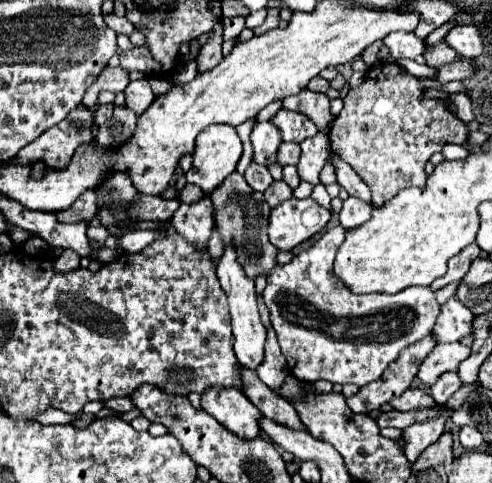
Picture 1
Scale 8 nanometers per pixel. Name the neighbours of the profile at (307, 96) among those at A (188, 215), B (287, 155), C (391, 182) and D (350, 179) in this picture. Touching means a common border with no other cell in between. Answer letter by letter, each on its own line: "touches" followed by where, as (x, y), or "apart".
A: apart
B: apart
C: touches (330, 124)
D: apart

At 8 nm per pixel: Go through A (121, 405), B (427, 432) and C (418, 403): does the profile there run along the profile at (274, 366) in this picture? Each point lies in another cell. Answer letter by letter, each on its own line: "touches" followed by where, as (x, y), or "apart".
A: apart
B: apart
C: apart

